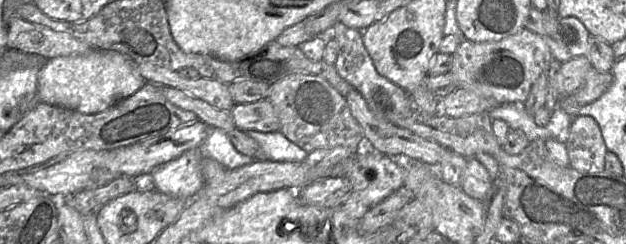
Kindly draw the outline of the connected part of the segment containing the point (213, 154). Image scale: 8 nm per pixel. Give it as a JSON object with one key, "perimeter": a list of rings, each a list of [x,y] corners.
{"perimeter":[[[209,128],[202,143],[205,156],[217,161],[226,169],[235,169],[255,161],[252,157],[238,152],[228,134],[218,128]]]}

